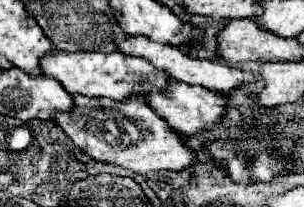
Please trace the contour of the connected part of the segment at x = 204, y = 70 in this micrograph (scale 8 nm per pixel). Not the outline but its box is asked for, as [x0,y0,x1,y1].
[118,35,254,93]

